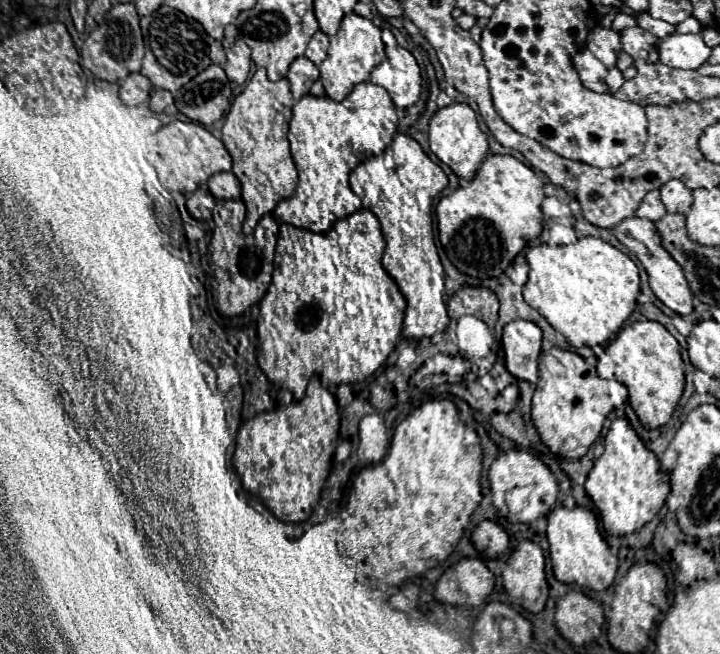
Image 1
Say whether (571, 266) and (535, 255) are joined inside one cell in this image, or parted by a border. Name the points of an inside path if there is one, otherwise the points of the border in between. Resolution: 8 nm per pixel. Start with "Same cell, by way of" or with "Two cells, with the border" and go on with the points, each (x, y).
Same cell, by way of (570, 265), (563, 263), (554, 253), (546, 258)

